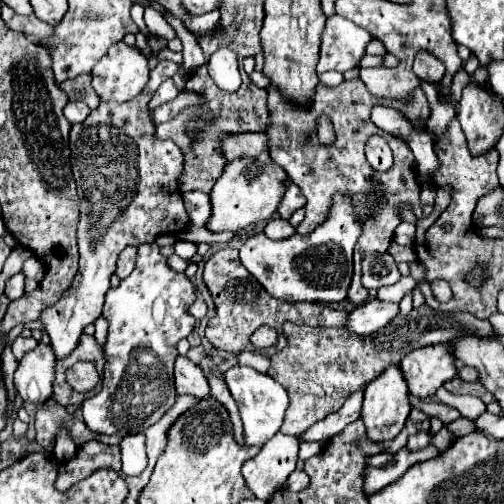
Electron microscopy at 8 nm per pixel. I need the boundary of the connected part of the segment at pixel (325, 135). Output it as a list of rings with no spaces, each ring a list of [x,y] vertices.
[[[322,116],[320,122],[318,122],[318,138],[324,144],[332,144],[334,142],[334,130],[332,130],[332,124],[328,122],[326,116]]]

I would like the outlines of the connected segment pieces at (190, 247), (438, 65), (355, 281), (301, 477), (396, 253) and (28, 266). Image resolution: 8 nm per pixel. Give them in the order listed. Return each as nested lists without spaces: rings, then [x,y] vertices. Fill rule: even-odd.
[[[178,240],[178,242],[174,244],[174,252],[176,252],[180,258],[184,258],[186,262],[190,262],[190,260],[196,256],[196,244],[192,244],[192,242],[184,242],[184,240]]]
[[[418,54],[414,62],[414,74],[420,80],[428,80],[432,84],[438,84],[444,78],[444,66],[442,62],[436,62],[430,54]]]
[[[354,276],[354,278],[352,278],[352,286],[350,286],[350,290],[348,290],[348,300],[350,300],[352,304],[356,304],[356,302],[364,302],[364,298],[368,298],[368,290],[362,286],[360,278]]]
[[[294,470],[288,478],[286,478],[286,488],[292,492],[302,492],[306,486],[310,486],[308,476],[304,474],[304,470]]]
[[[392,244],[388,248],[388,252],[392,254],[392,258],[396,262],[414,262],[416,260],[416,252],[414,246],[400,246],[400,244]]]
[[[37,257],[27,259],[23,264],[22,272],[27,278],[36,281],[37,283],[40,283],[45,276],[43,264]]]

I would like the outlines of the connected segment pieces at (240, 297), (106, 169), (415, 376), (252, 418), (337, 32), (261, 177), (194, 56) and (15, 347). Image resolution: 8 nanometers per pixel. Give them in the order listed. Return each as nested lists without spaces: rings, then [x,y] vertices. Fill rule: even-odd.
[[[224,248],[224,250],[218,250],[216,254],[212,254],[206,260],[202,278],[214,300],[214,306],[216,306],[216,314],[214,314],[214,318],[208,320],[208,326],[206,326],[206,338],[210,340],[210,344],[214,348],[226,350],[230,354],[238,354],[242,350],[256,350],[250,344],[250,336],[256,328],[260,328],[264,324],[274,326],[280,334],[278,346],[260,350],[266,356],[274,356],[276,352],[280,352],[286,346],[286,336],[282,332],[284,322],[294,322],[298,326],[302,326],[302,324],[306,324],[306,326],[344,326],[346,310],[326,308],[320,302],[288,302],[288,300],[276,300],[274,296],[270,296],[264,290],[264,286],[256,278],[252,278],[252,274],[242,266],[242,262],[238,258],[238,250],[234,250],[234,248]]]
[[[160,62],[150,72],[146,88],[134,100],[124,104],[102,102],[100,114],[92,114],[70,130],[70,162],[80,194],[80,272],[64,298],[40,314],[40,322],[52,340],[56,358],[68,356],[76,348],[84,326],[100,316],[116,256],[122,248],[152,244],[160,234],[180,234],[188,228],[190,218],[178,190],[184,152],[172,140],[154,140],[154,126],[148,110],[148,102],[158,86],[172,78],[178,68],[176,62]]]
[[[444,344],[414,350],[400,362],[400,370],[408,384],[410,396],[418,398],[434,396],[446,380],[456,376],[454,358],[448,358]]]
[[[234,366],[226,374],[226,384],[230,388],[230,394],[234,396],[238,408],[240,408],[240,418],[244,422],[244,434],[246,434],[246,444],[248,446],[264,446],[282,426],[284,412],[288,408],[288,394],[286,390],[268,374],[256,372],[250,366]]]
[[[334,14],[326,20],[326,28],[320,38],[320,62],[316,66],[316,72],[346,72],[350,68],[356,68],[370,40],[372,38],[364,28]]]
[[[262,152],[258,158],[238,158],[226,164],[222,176],[214,184],[210,198],[212,198],[212,218],[208,222],[208,230],[212,232],[238,232],[254,222],[270,220],[278,204],[286,192],[288,174],[284,168],[280,168],[270,154]]]
[[[165,8],[165,19],[166,21],[176,30],[178,38],[182,40],[182,46],[184,46],[184,70],[188,74],[192,74],[192,70],[196,70],[202,62],[204,62],[204,54],[202,54],[202,48],[198,46],[196,38],[184,28],[182,21],[176,18],[170,10]]]
[[[18,336],[16,338],[16,342],[12,344],[12,352],[14,352],[14,356],[16,356],[16,360],[20,362],[22,358],[24,358],[24,354],[26,352],[30,352],[30,350],[34,350],[36,348],[36,340],[30,336],[30,338],[22,338],[22,336]]]

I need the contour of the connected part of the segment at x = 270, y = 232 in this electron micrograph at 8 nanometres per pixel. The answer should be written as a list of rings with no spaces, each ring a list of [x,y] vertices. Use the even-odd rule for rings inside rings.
[[[276,218],[276,220],[270,220],[264,228],[264,234],[270,238],[270,240],[286,240],[294,234],[294,228],[290,226],[288,220],[282,220],[282,218]]]

